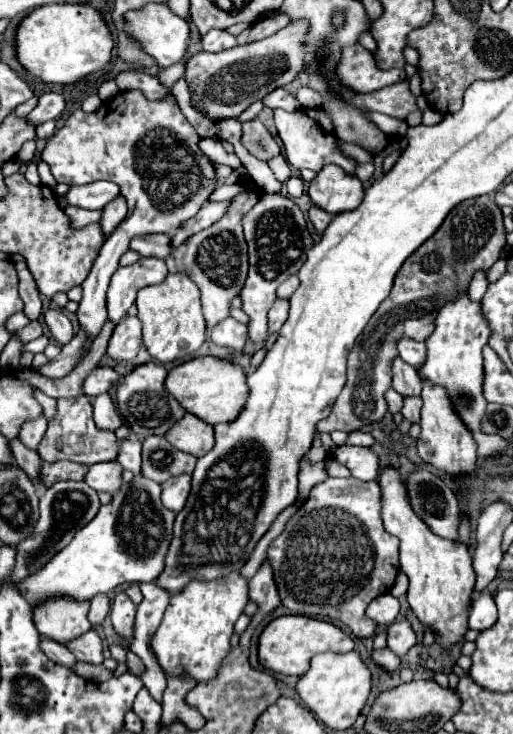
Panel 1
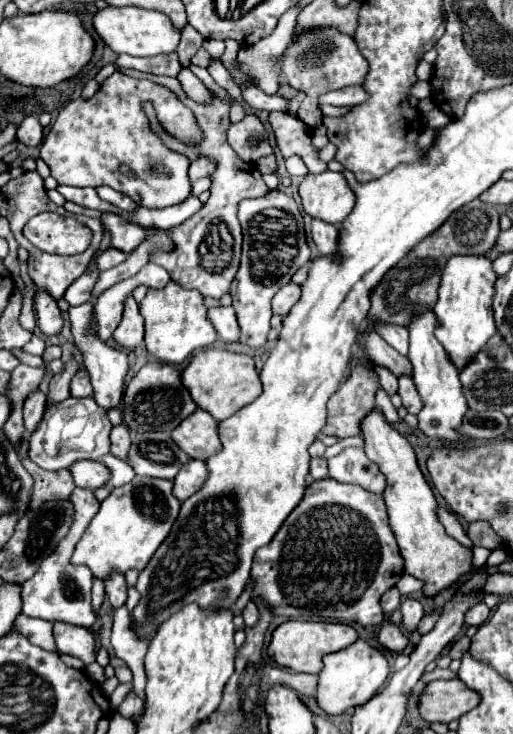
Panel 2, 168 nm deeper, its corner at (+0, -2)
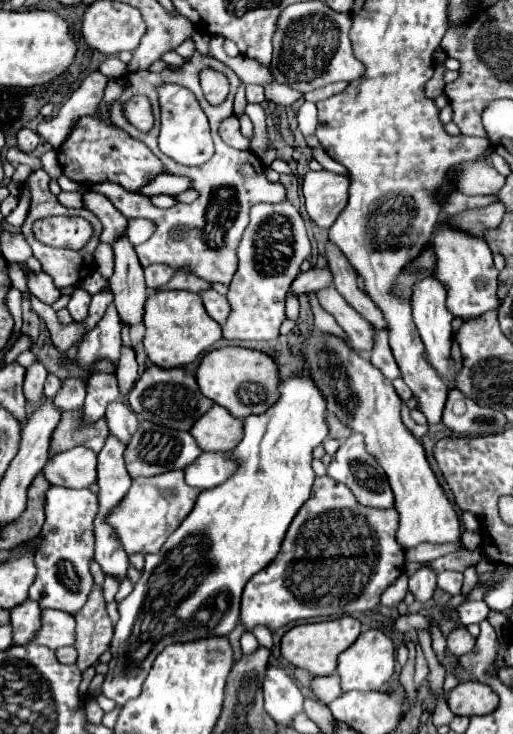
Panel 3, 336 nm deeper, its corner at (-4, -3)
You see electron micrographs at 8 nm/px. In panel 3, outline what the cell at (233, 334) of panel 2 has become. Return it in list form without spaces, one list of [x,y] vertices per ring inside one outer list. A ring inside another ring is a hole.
[[[206,290],[206,292],[200,292],[200,298],[202,298],[202,302],[204,302],[206,312],[208,312],[218,324],[224,324],[224,320],[228,318],[228,300],[226,300],[226,296],[220,296],[220,294],[214,292],[214,290]]]

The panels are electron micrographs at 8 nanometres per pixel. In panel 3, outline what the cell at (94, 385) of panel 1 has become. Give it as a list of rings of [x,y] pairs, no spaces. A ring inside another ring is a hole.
[[[68,378],[64,380],[60,392],[54,396],[54,404],[60,412],[72,412],[76,408],[82,408],[84,398],[86,398],[86,384],[80,378]]]

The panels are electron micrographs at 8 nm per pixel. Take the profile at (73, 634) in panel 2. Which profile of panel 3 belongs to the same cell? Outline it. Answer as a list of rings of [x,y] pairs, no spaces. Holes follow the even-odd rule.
[[[42,610],[42,626],[36,632],[36,640],[32,644],[40,644],[52,650],[74,644],[74,618],[68,612],[60,610]]]

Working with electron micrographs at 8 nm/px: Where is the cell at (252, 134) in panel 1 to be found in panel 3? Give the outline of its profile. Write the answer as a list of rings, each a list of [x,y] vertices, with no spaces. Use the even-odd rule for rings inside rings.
[[[230,116],[228,120],[222,120],[222,124],[220,124],[220,136],[222,136],[222,140],[228,146],[238,148],[238,150],[248,150],[248,146],[250,146],[248,138],[244,138],[240,134],[240,126],[238,126],[238,118],[236,116]]]

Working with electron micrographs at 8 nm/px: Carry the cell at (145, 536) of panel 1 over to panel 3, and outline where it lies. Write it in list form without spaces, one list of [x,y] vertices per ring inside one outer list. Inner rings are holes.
[[[172,470],[150,478],[134,478],[124,500],[108,516],[108,524],[118,530],[120,542],[128,554],[158,552],[164,546],[164,540],[168,540],[188,512],[192,512],[198,494],[198,488],[184,482],[184,470]]]

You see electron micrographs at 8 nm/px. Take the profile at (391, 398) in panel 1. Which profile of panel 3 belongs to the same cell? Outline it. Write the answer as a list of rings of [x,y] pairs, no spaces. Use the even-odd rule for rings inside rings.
[[[376,328],[376,346],[372,348],[370,352],[370,362],[388,378],[388,380],[394,380],[400,376],[400,370],[398,370],[398,364],[392,356],[392,350],[388,346],[388,332],[380,332]]]

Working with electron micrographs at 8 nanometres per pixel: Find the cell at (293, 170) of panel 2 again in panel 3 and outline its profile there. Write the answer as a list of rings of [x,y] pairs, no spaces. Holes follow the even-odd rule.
[[[304,102],[298,108],[298,128],[304,136],[314,134],[314,128],[318,124],[318,116],[316,116],[316,104],[312,102]]]

